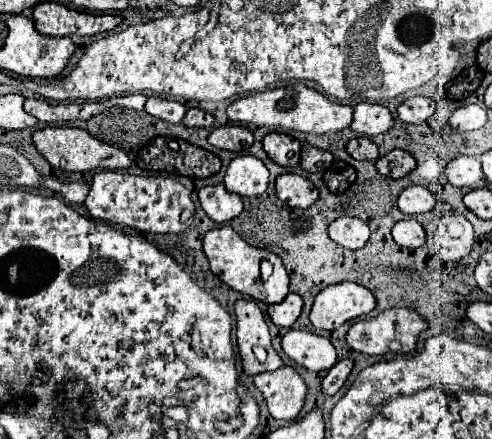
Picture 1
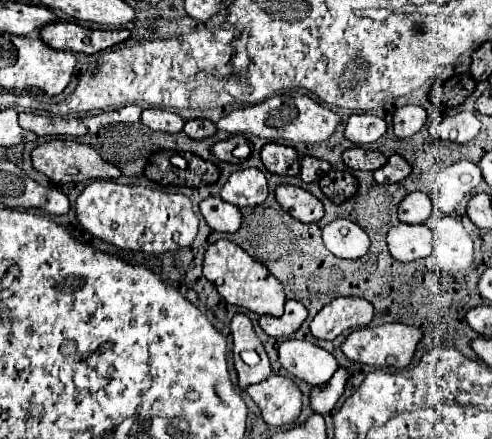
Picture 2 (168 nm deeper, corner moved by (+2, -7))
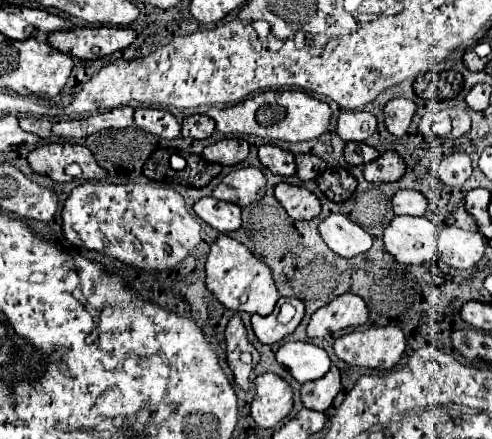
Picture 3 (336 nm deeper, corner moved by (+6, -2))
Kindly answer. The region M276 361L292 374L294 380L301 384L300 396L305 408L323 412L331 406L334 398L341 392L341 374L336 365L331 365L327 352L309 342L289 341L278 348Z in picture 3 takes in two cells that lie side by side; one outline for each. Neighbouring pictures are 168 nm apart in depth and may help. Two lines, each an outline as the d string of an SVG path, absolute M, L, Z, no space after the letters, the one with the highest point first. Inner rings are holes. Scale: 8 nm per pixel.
M286 342L278 348L275 357L301 385L319 380L331 368L327 352L309 342Z
M331 365L327 374L301 385L300 396L305 408L323 412L331 406L334 398L341 392L341 374L336 365Z

